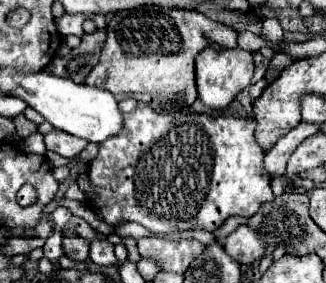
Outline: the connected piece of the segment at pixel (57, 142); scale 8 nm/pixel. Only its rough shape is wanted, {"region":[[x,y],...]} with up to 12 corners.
{"region":[[60,130],[46,134],[48,150],[74,158],[88,146],[84,138]]}

